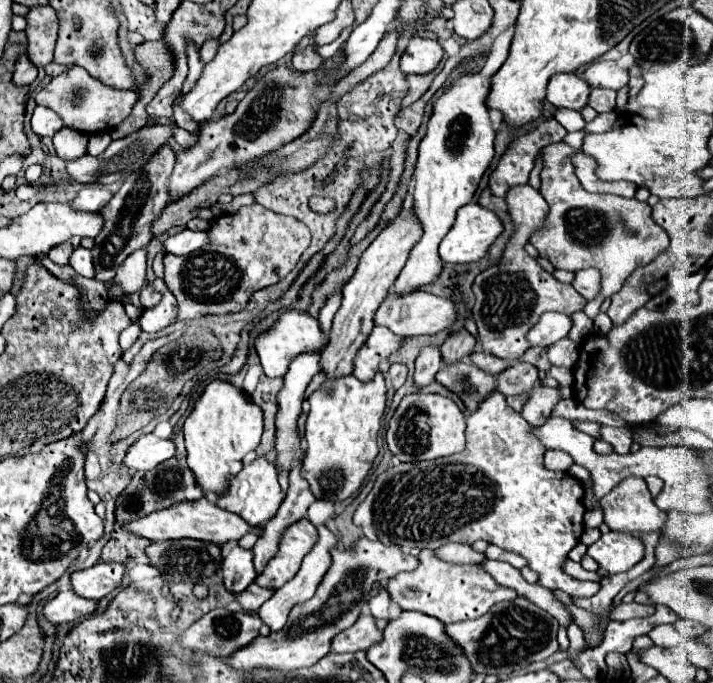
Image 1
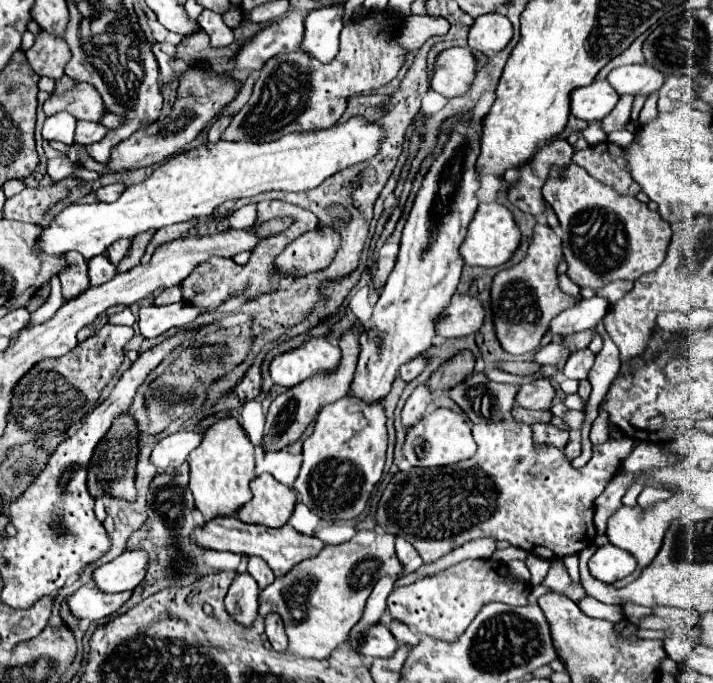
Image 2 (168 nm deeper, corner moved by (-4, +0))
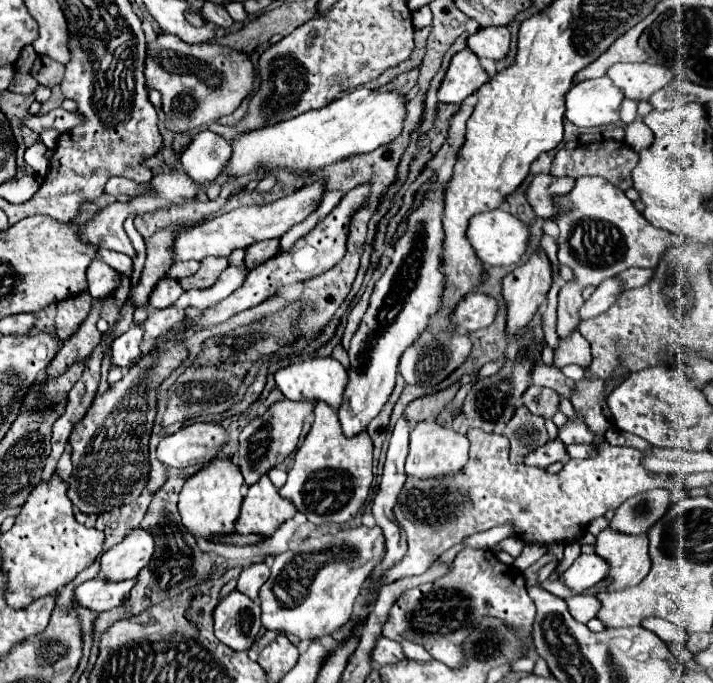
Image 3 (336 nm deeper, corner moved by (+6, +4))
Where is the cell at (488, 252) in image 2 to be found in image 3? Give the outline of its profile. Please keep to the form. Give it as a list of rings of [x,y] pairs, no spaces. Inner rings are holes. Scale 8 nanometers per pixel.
[[[496,208],[490,212],[482,212],[478,216],[472,216],[468,222],[466,238],[482,264],[486,264],[486,266],[510,266],[510,264],[516,264],[522,258],[522,254],[526,252],[528,228],[510,212]]]

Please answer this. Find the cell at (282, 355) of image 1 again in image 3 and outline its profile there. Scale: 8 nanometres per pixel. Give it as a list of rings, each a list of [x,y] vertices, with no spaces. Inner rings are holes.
[[[332,356],[310,358],[276,370],[274,380],[276,380],[276,386],[282,390],[282,394],[290,400],[324,400],[332,408],[338,408],[342,402],[342,390],[346,388],[346,370]]]

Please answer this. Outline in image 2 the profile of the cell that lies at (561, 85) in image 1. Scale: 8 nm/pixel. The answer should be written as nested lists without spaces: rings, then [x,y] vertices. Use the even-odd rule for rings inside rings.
[[[594,80],[584,88],[576,88],[570,94],[572,114],[586,122],[598,122],[606,118],[620,100],[620,94],[610,86],[608,80]]]

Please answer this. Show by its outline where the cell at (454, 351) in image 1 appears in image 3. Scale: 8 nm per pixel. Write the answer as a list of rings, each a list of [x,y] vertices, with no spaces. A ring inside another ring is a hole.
[[[460,382],[448,386],[440,392],[426,394],[426,396],[420,396],[420,398],[412,400],[404,410],[404,414],[410,418],[410,424],[416,424],[420,420],[434,420],[438,416],[438,412],[452,402],[458,388],[460,388]]]

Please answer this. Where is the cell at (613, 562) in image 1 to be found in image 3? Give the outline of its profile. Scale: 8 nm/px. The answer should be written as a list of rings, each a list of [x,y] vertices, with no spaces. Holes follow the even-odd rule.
[[[580,554],[574,564],[562,574],[566,586],[574,592],[582,592],[584,588],[604,580],[610,574],[610,564],[598,554]]]

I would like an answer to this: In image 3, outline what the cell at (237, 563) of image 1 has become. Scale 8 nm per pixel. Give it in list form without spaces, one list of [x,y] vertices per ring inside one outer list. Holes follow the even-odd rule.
[[[232,590],[214,610],[214,632],[220,642],[232,650],[248,650],[254,646],[262,622],[260,606],[246,594]]]

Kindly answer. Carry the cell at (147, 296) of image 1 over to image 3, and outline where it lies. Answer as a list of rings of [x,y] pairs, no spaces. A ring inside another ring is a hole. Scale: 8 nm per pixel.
[[[162,278],[158,282],[158,286],[154,286],[152,294],[150,294],[150,300],[148,300],[148,306],[150,308],[168,308],[172,306],[178,296],[182,294],[182,286],[178,284],[178,280],[172,280],[172,278]]]

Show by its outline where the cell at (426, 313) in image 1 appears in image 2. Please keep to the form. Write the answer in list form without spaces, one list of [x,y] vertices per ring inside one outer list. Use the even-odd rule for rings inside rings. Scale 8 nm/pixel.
[[[454,294],[450,306],[436,322],[436,334],[444,338],[462,338],[476,334],[486,318],[482,302],[474,296]]]

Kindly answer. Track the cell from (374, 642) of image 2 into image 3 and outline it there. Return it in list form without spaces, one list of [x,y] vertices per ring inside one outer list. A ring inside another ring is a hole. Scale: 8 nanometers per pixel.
[[[380,636],[376,640],[376,646],[372,648],[372,662],[374,666],[384,666],[384,664],[390,664],[390,662],[398,662],[402,660],[404,652],[400,648],[400,644],[396,640],[390,640],[386,636]]]

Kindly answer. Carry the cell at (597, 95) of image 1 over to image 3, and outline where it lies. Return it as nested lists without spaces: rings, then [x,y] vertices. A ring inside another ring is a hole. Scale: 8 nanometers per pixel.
[[[624,98],[618,114],[620,114],[620,122],[622,122],[622,124],[630,124],[630,122],[636,118],[636,100]]]

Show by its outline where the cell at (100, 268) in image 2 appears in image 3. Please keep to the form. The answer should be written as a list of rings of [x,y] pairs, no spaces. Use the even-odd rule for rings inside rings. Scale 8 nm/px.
[[[94,258],[92,264],[88,266],[86,280],[88,280],[88,292],[92,294],[92,298],[102,298],[102,296],[106,298],[116,288],[114,270],[108,264],[104,264],[100,258]]]

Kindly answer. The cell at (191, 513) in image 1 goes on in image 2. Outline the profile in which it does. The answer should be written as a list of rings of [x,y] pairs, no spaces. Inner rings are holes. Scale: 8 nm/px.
[[[214,518],[206,526],[196,530],[192,540],[210,550],[230,551],[250,557],[260,556],[262,560],[266,560],[266,564],[274,570],[276,576],[284,576],[294,564],[316,556],[320,548],[324,548],[324,544],[318,538],[304,536],[296,532],[290,524],[282,528],[266,528],[266,526],[256,526],[256,524],[244,524],[238,518]]]

